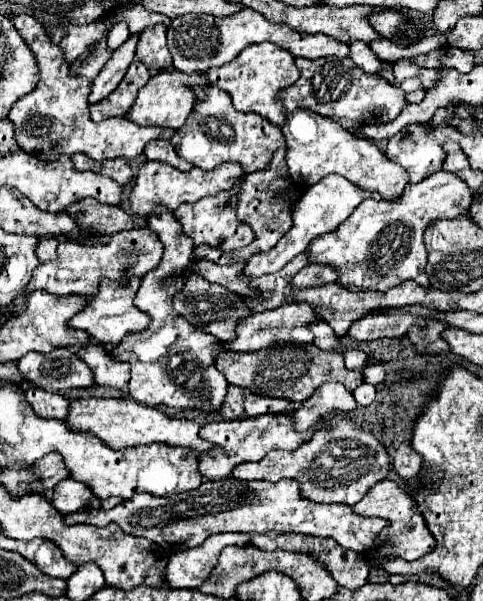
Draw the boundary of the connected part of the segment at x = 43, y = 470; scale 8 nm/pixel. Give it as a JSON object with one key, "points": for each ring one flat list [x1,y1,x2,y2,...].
{"points":[[47,454,45,458,35,462,35,474,41,478,41,484,47,492,55,488,57,482,69,478,69,470,65,470,65,462,61,454]]}

